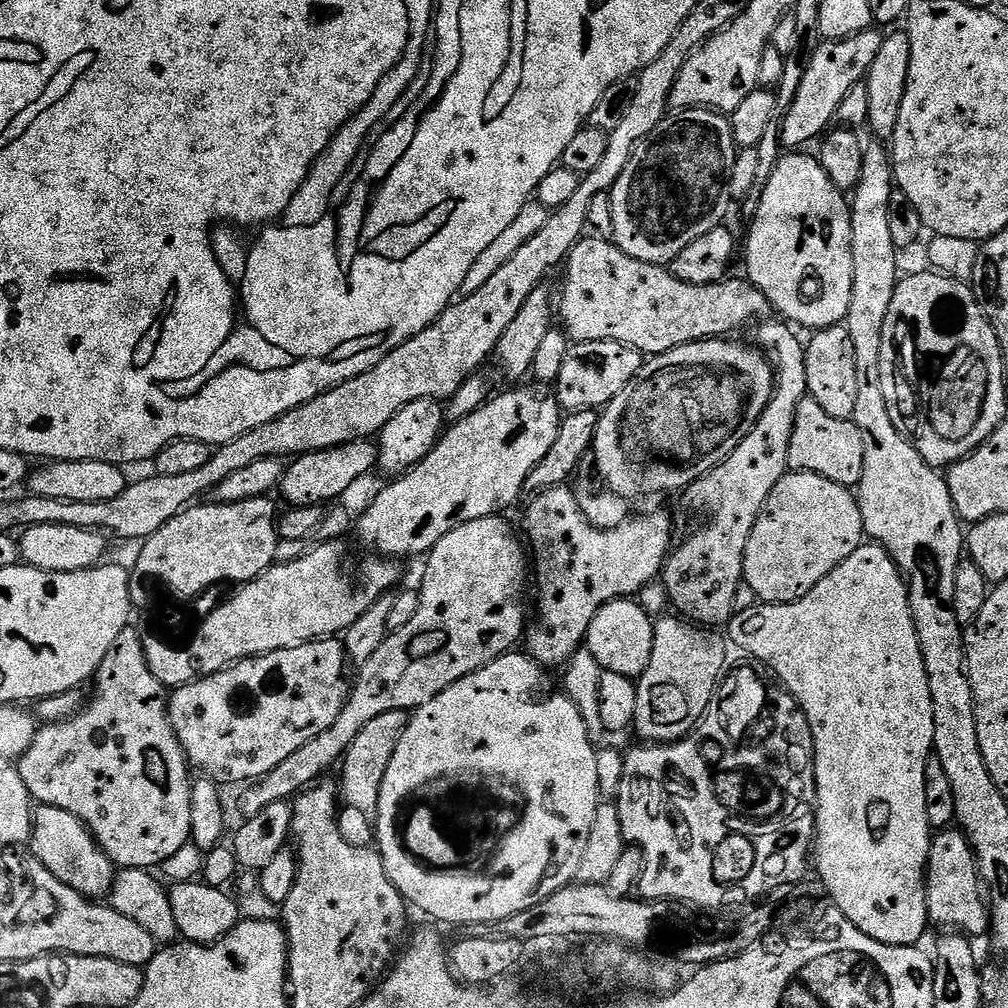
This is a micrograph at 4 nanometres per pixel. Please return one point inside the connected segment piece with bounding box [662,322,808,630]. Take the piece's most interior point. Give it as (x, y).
(703, 575)

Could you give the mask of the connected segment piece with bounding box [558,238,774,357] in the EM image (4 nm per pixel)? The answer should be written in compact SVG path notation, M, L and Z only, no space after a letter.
M581 238L568 255L564 272L564 289L558 292L558 320L569 341L577 344L595 340L613 340L621 346L628 344L649 357L660 356L692 340L724 338L735 328L751 320L764 322L773 315L774 309L751 280L725 278L718 284L687 284L673 276L667 267L647 264L627 256L608 238Z

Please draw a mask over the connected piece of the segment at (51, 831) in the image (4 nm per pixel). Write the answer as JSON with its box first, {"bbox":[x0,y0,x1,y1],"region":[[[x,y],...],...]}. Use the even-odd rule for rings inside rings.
{"bbox":[31,804,117,898],"region":[[[40,804],[32,817],[31,848],[33,854],[40,859],[39,863],[46,870],[50,870],[52,876],[58,878],[58,882],[89,898],[104,898],[111,893],[117,869],[112,859],[96,843],[90,829],[74,814],[58,806]]]}

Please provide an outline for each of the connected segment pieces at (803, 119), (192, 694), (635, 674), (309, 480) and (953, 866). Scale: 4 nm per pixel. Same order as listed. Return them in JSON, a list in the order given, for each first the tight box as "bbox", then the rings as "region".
[{"bbox":[778,30,885,149],"region":[[[880,30],[860,32],[849,40],[821,43],[820,49],[812,56],[794,102],[779,121],[778,139],[785,149],[803,149],[800,148],[803,144],[816,139],[819,141],[829,131],[828,123],[837,119],[842,98],[846,98],[846,94],[850,94],[850,90],[867,77],[870,66],[874,66],[874,58],[878,58],[878,50],[882,50],[885,33],[876,31]]]},{"bbox":[168,638,350,786],"region":[[[321,638],[302,646],[250,656],[213,676],[201,676],[193,684],[175,689],[168,701],[168,719],[184,747],[189,765],[193,769],[201,768],[204,771],[201,773],[211,774],[224,786],[255,782],[270,774],[278,762],[286,762],[294,750],[334,726],[350,691],[349,677],[348,680],[344,677],[344,664],[343,643],[336,638]]]},{"bbox":[586,598,654,678],"region":[[[632,598],[611,600],[594,614],[586,633],[586,648],[605,673],[616,678],[639,678],[650,662],[654,646],[654,620]]]},{"bbox":[278,439,378,508],"region":[[[371,439],[356,440],[343,448],[328,448],[325,452],[305,452],[285,467],[278,492],[284,495],[285,505],[293,508],[324,506],[327,500],[336,500],[343,492],[350,491],[377,464],[378,448]]]},{"bbox":[928,830,990,938],"region":[[[940,830],[933,835],[932,849],[928,855],[928,919],[933,925],[955,926],[961,933],[977,938],[989,931],[990,904],[980,878],[976,854],[963,831]]]}]

